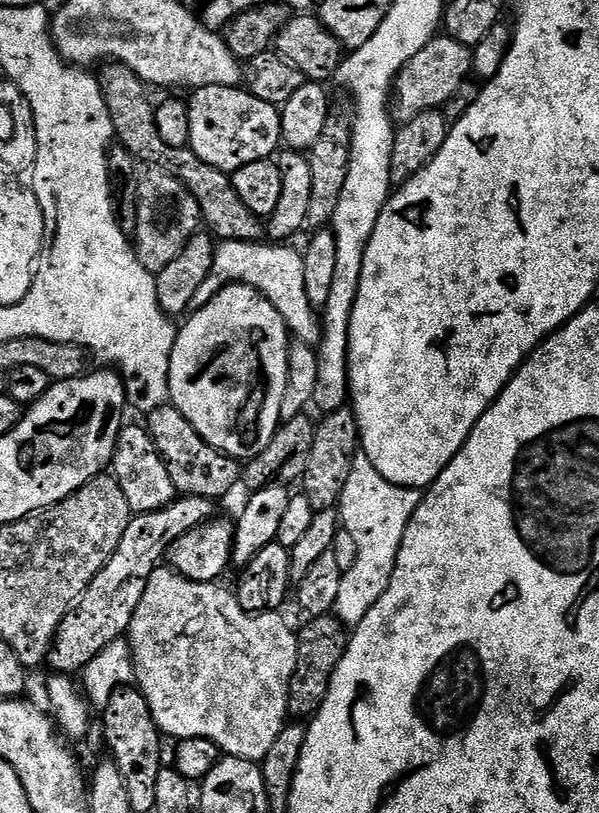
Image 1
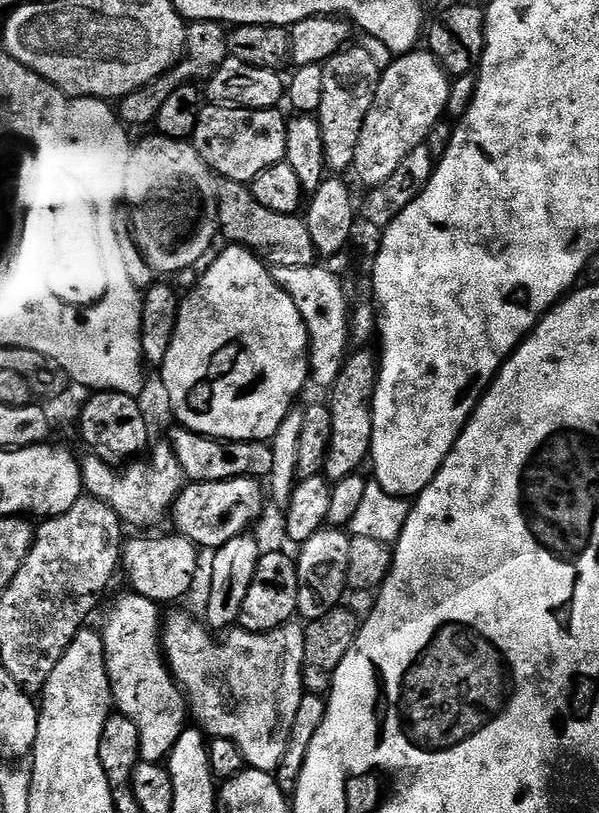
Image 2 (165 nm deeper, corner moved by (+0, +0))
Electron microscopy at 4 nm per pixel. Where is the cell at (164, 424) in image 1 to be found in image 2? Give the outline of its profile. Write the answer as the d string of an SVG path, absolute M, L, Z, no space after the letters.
M176 426L166 443L174 450L174 458L178 458L178 466L182 466L185 477L191 483L222 482L239 476L266 478L274 470L274 454L271 443L262 440L233 440L225 442L213 436L203 436L194 430Z

